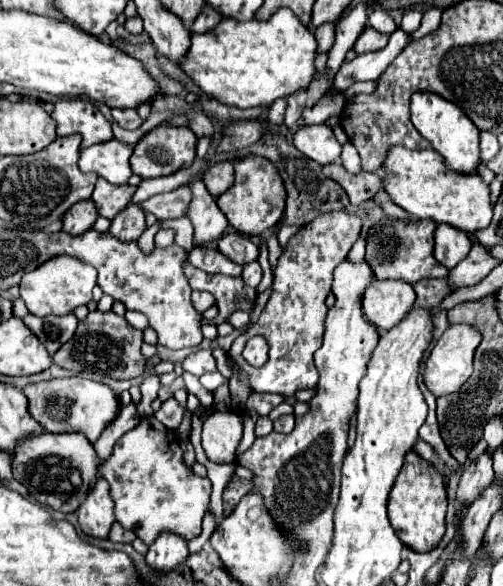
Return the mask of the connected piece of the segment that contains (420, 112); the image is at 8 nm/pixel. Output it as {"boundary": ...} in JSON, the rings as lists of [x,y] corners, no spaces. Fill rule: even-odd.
{"boundary":[[[414,93],[412,99],[412,123],[420,131],[424,139],[430,141],[434,151],[438,151],[444,159],[444,165],[456,173],[462,175],[474,175],[480,159],[480,133],[474,129],[474,123],[468,121],[468,117],[458,109],[456,105],[450,105],[450,101],[442,101],[442,97],[434,97],[434,93]]]}

